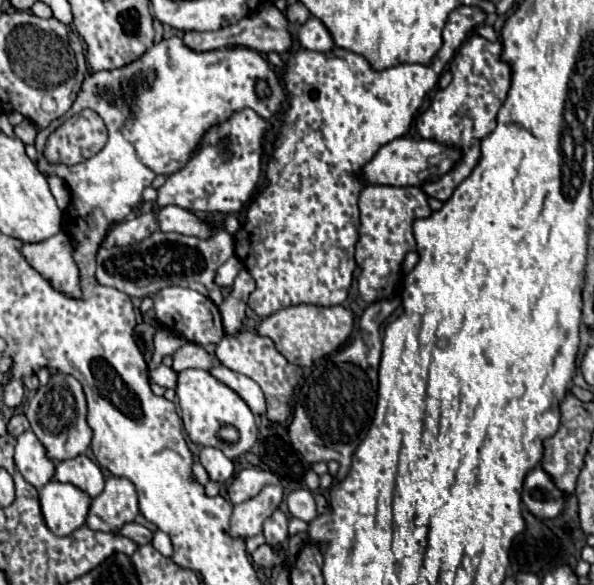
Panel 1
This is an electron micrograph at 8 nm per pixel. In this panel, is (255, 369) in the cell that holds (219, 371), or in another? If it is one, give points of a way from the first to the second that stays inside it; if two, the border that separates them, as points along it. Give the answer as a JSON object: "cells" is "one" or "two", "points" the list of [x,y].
{"cells":"two","points":[[219,364],[228,367],[228,369],[236,373],[250,377],[252,381],[255,381],[260,386],[266,402],[264,417]]}

